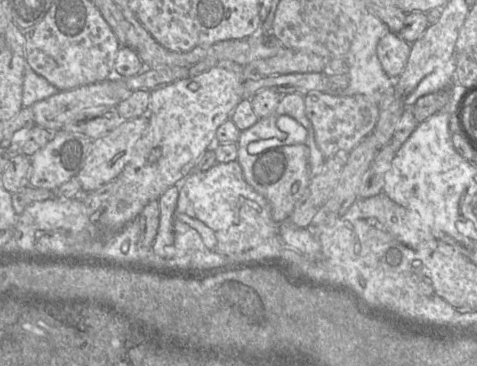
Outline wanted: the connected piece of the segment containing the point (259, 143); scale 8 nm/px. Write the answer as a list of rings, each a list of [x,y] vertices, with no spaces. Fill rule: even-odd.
[[[295,93],[283,95],[270,115],[241,131],[237,142],[237,161],[244,179],[266,198],[271,206],[272,218],[278,224],[289,219],[296,202],[325,162],[315,142],[312,124],[305,114],[303,97]]]

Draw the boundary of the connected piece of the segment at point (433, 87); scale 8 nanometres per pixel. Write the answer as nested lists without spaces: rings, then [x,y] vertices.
[[[454,56],[427,75],[417,85],[415,90],[405,99],[405,109],[406,107],[412,107],[424,95],[448,89],[455,85],[455,72],[456,58]]]

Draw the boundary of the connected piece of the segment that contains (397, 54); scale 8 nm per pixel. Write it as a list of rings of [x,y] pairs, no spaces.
[[[388,31],[378,42],[377,55],[384,72],[397,79],[403,72],[411,44],[404,41],[399,34]]]

